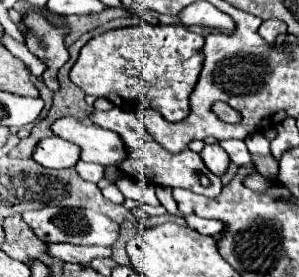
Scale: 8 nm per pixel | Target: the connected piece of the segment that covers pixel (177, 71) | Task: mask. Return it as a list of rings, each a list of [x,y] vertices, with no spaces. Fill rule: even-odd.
[[[137,25],[125,29],[113,29],[93,37],[83,49],[71,69],[71,81],[81,87],[87,95],[97,95],[109,99],[121,109],[133,110],[133,102],[147,103],[151,109],[159,111],[167,121],[181,121],[189,113],[189,95],[199,79],[203,67],[203,37],[187,31],[181,25]]]

